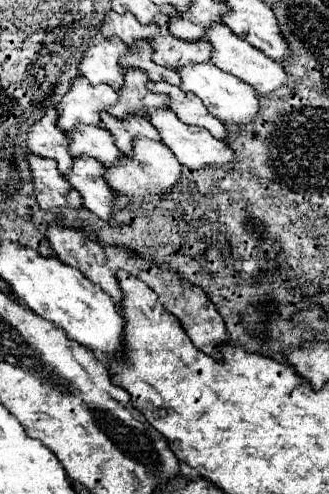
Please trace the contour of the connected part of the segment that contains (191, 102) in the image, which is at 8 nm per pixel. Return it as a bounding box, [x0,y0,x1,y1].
[147,83,227,141]

